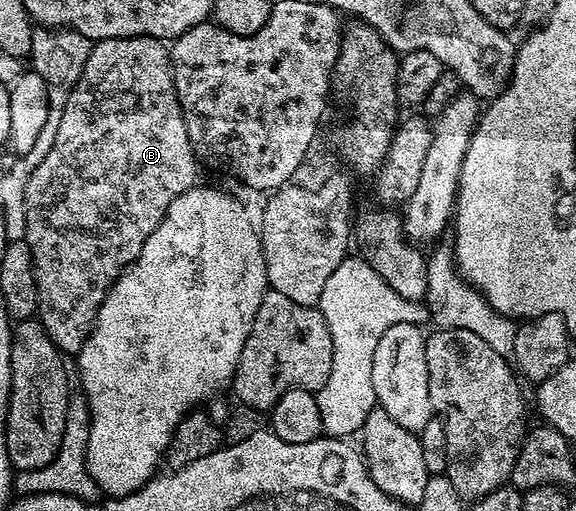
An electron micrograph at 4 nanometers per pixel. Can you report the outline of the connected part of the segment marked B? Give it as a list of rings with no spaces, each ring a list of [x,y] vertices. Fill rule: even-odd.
[[[108,36],[93,42],[91,56],[87,56],[87,64],[83,64],[83,72],[73,85],[73,91],[67,96],[67,104],[63,108],[63,116],[59,120],[59,132],[51,140],[51,152],[43,156],[43,160],[31,172],[25,189],[25,240],[29,251],[33,253],[31,263],[33,278],[37,282],[37,313],[41,319],[47,336],[57,345],[57,349],[65,356],[76,356],[81,345],[87,340],[89,331],[93,329],[93,321],[97,319],[97,309],[103,304],[107,292],[114,280],[130,263],[134,262],[151,232],[159,228],[167,208],[183,192],[198,185],[197,155],[193,153],[193,145],[187,136],[187,124],[183,120],[183,112],[179,104],[179,96],[175,92],[173,79],[173,62],[169,58],[170,47],[160,38],[138,36],[135,38],[110,38]]]

